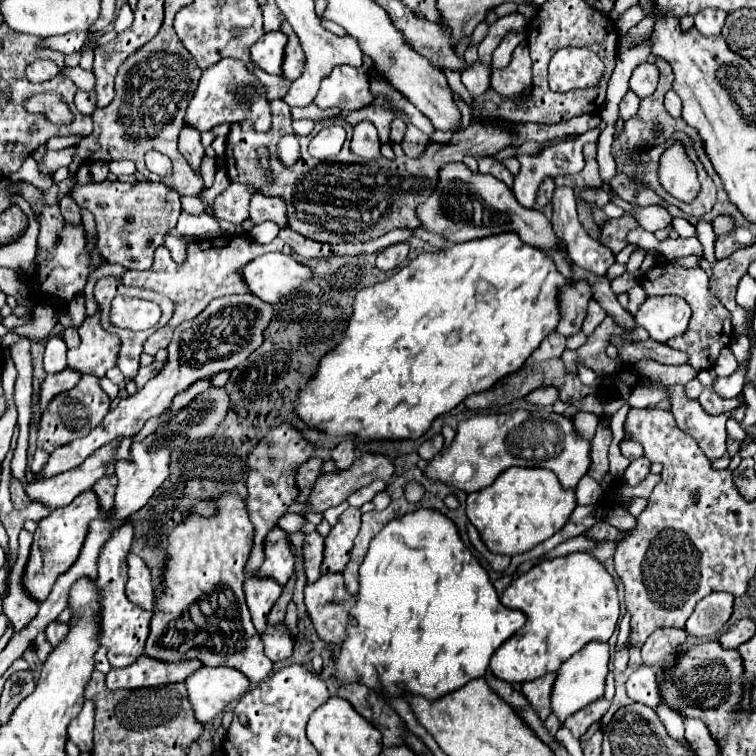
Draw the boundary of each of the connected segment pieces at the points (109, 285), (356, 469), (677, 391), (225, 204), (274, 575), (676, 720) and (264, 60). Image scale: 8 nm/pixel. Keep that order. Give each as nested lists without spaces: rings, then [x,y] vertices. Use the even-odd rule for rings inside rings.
[[[101,277],[97,283],[95,283],[95,299],[101,307],[101,323],[105,327],[111,329],[107,317],[109,317],[109,307],[107,307],[107,299],[113,299],[115,297],[115,287],[125,287],[117,277]]]
[[[365,453],[361,459],[357,459],[351,469],[347,471],[335,471],[321,475],[315,485],[313,493],[307,499],[309,511],[313,513],[325,513],[329,507],[335,507],[343,503],[353,491],[369,485],[375,479],[389,481],[393,475],[393,463],[389,457]]]
[[[673,385],[669,387],[671,395],[671,413],[675,415],[677,427],[685,433],[689,433],[701,447],[701,451],[707,455],[707,459],[715,461],[719,459],[727,449],[725,449],[725,421],[730,416],[734,416],[737,422],[741,422],[745,417],[746,405],[733,410],[732,412],[723,413],[723,415],[709,415],[701,409],[699,401],[693,399],[689,401],[683,393],[683,385]]]
[[[231,183],[221,195],[215,197],[213,217],[241,225],[249,215],[249,199],[255,195],[255,187]]]
[[[275,527],[269,531],[269,535],[263,541],[263,551],[265,551],[265,561],[257,569],[253,577],[265,577],[273,579],[279,585],[287,583],[287,579],[293,575],[293,553],[289,549],[289,543],[285,539],[285,531]]]
[[[659,705],[655,711],[657,711],[657,715],[661,717],[661,721],[665,723],[667,733],[669,733],[673,739],[681,741],[683,747],[689,747],[687,741],[685,741],[685,737],[683,737],[683,733],[685,733],[685,729],[683,729],[683,719],[681,719],[675,711],[671,711],[669,707],[661,707],[661,705]]]
[[[273,31],[265,33],[251,49],[251,61],[255,67],[263,69],[265,73],[279,75],[281,73],[281,63],[283,63],[283,51],[285,51],[287,37],[283,31]]]

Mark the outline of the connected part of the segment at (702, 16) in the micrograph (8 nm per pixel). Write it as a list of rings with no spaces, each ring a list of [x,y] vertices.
[[[705,9],[699,11],[695,15],[695,27],[703,33],[703,35],[719,35],[723,29],[727,13],[725,11],[717,11],[717,9]]]

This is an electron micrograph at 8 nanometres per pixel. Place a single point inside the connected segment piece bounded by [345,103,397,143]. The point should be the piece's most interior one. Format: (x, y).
(380, 114)

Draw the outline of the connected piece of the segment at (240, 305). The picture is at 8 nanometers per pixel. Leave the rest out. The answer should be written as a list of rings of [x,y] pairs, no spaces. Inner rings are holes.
[[[251,293],[229,295],[229,297],[219,297],[219,299],[211,301],[207,305],[207,309],[201,311],[195,319],[185,321],[175,329],[173,339],[167,347],[169,361],[163,367],[163,371],[157,377],[153,377],[139,393],[135,393],[127,399],[121,399],[119,405],[113,407],[105,415],[101,425],[95,427],[87,437],[81,437],[81,439],[75,439],[63,447],[57,447],[49,455],[43,469],[39,473],[35,473],[35,477],[49,479],[49,477],[65,473],[73,467],[79,467],[89,455],[93,455],[103,445],[137,435],[149,417],[165,413],[171,407],[173,397],[177,393],[189,389],[195,381],[215,375],[219,371],[233,371],[235,367],[239,367],[261,345],[263,331],[271,323],[271,319],[273,319],[273,307],[263,303],[261,299],[257,299]]]

